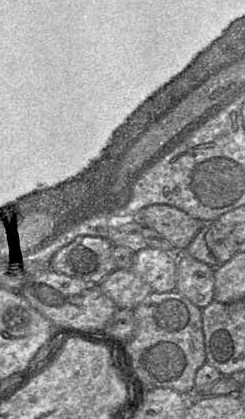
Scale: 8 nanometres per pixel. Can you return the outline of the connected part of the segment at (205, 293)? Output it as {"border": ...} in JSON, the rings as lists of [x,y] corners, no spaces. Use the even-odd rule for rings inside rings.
{"border":[[[179,253],[176,290],[203,309],[214,300],[215,268],[188,254]]]}

